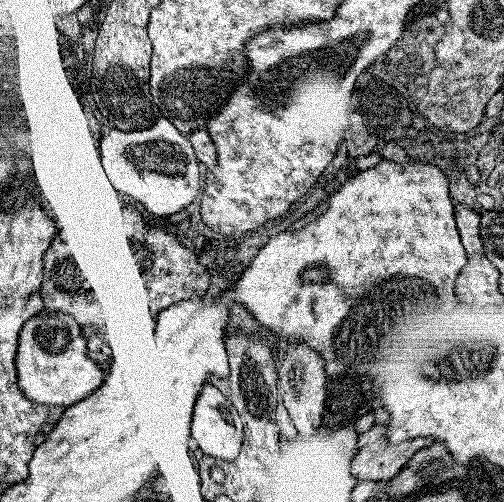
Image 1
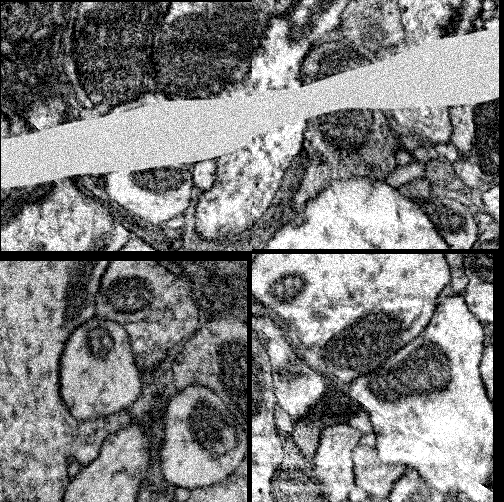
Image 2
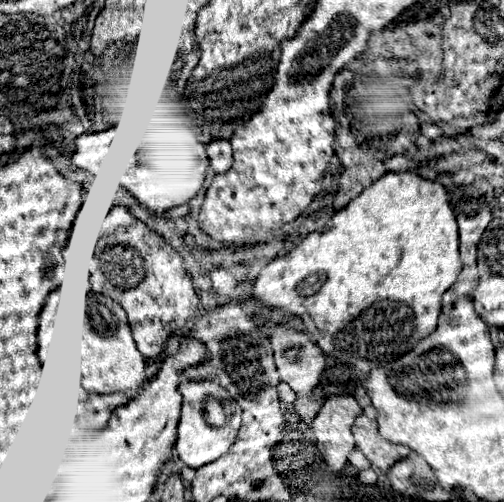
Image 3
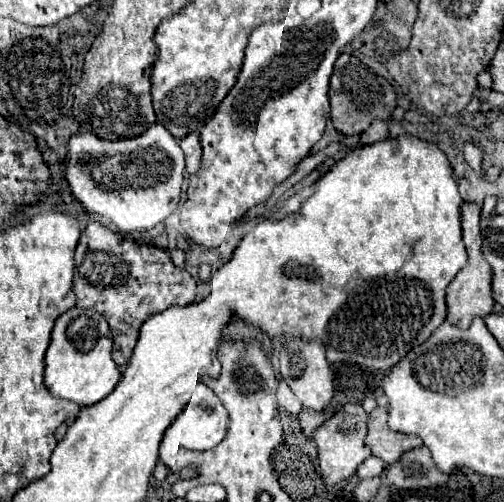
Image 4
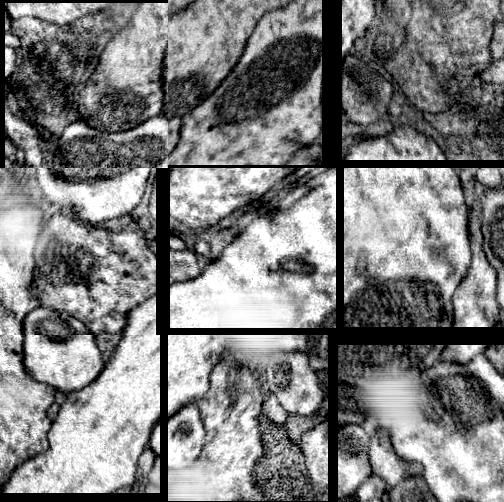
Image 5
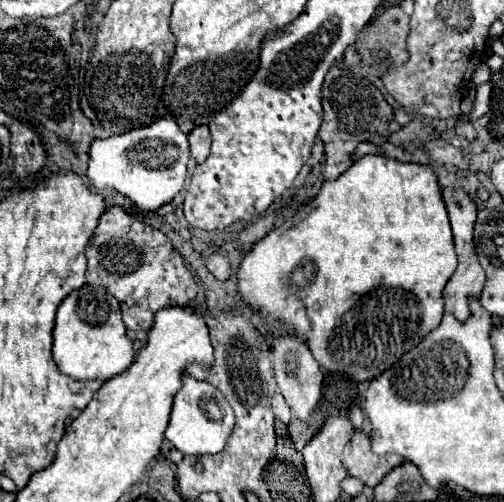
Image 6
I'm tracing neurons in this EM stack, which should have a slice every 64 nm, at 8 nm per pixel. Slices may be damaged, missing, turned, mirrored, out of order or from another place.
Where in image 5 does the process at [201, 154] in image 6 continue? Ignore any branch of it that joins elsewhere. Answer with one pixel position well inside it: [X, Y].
[171, 130]

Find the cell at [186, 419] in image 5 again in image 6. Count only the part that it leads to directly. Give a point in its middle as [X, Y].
[187, 432]

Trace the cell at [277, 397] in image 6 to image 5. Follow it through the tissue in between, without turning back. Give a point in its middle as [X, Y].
[273, 410]

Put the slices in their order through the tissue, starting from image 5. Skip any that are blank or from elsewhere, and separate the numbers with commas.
5, 4, 1, 6, 3, 2

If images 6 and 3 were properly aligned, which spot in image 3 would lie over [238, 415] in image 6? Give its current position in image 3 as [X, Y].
[243, 412]

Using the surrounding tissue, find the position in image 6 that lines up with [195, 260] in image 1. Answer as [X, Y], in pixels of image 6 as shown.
[182, 257]

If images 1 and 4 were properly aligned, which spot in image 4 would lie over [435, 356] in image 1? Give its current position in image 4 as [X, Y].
[421, 363]

